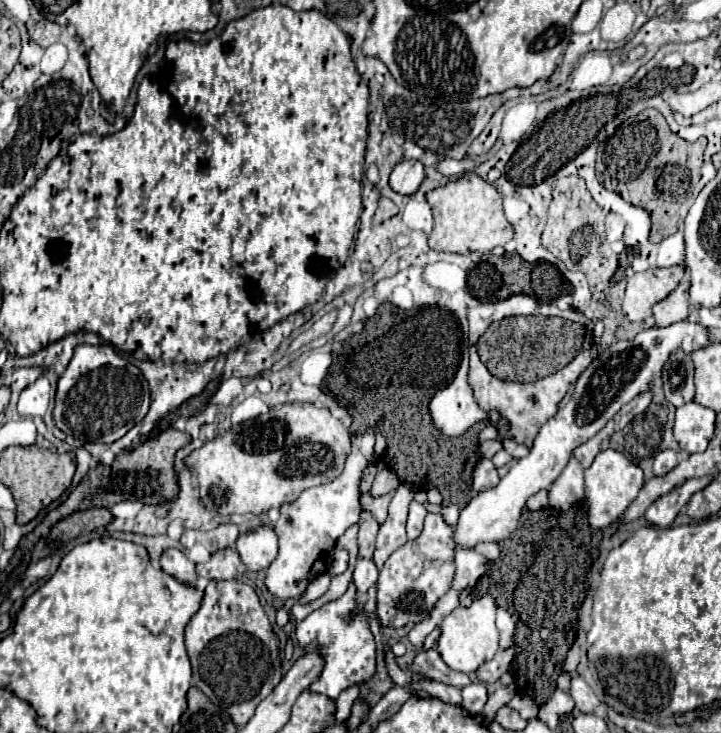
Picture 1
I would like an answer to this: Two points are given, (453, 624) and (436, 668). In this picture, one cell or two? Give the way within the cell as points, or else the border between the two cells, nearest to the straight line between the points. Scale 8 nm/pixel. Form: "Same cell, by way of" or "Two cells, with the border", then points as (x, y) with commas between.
Two cells, with the border (436, 648), (439, 651), (441, 658), (443, 658), (445, 664), (447, 664), (449, 668), (452, 668), (457, 672), (464, 672), (465, 674), (472, 676)

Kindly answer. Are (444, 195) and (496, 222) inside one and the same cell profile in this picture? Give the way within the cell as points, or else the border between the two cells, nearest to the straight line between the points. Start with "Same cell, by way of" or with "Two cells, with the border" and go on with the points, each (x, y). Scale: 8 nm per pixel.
Same cell, by way of (472, 211)

